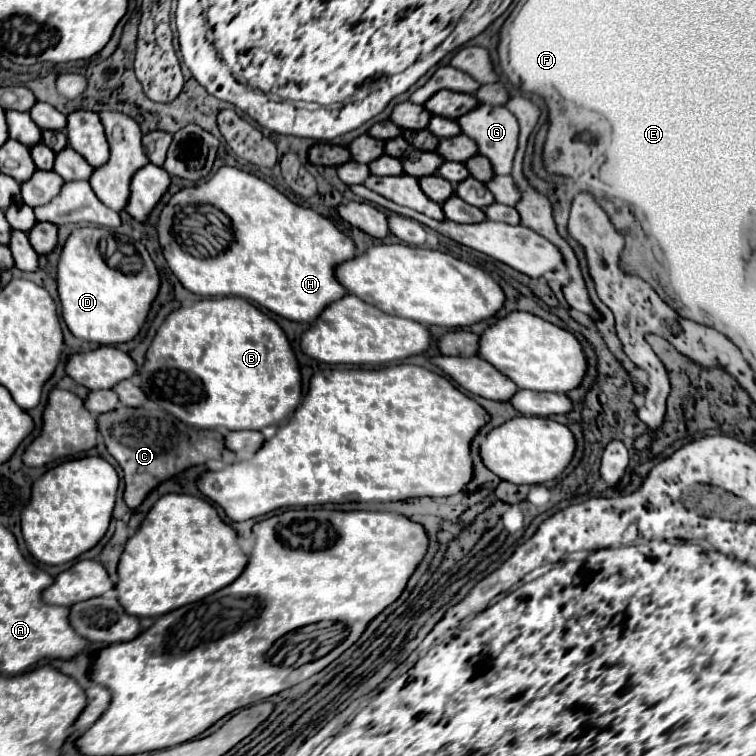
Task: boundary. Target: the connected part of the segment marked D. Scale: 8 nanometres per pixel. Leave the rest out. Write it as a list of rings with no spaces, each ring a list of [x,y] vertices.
[[[76,227],[62,247],[56,265],[62,319],[78,339],[98,345],[126,343],[138,335],[150,303],[158,293],[160,277],[148,251],[138,251],[138,271],[130,271],[130,275],[106,267],[102,255],[98,255],[98,239],[106,239],[106,231],[100,227]]]

